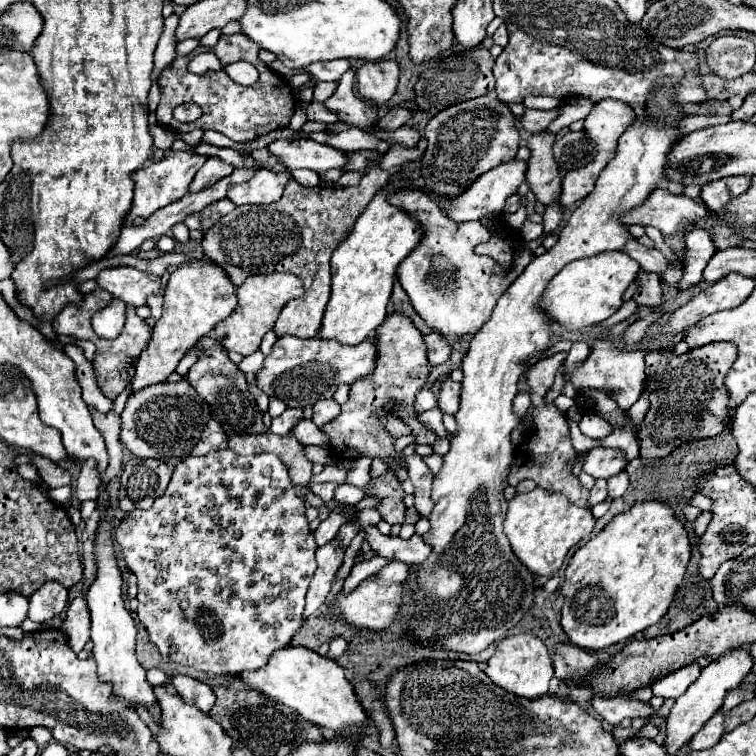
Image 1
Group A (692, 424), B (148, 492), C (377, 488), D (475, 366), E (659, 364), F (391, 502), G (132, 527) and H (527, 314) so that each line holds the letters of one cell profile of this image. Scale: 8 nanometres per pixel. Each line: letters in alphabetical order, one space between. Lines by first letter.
A E
B
C F
D H
G

